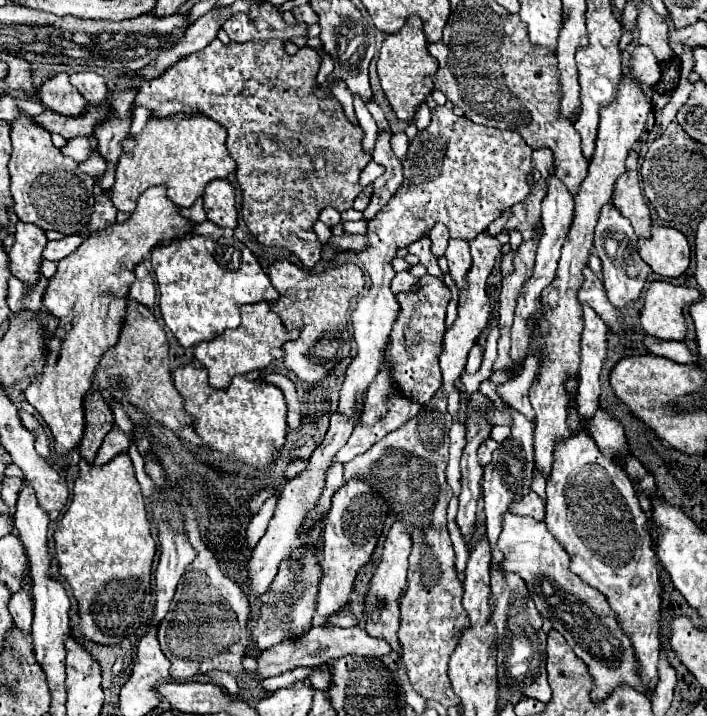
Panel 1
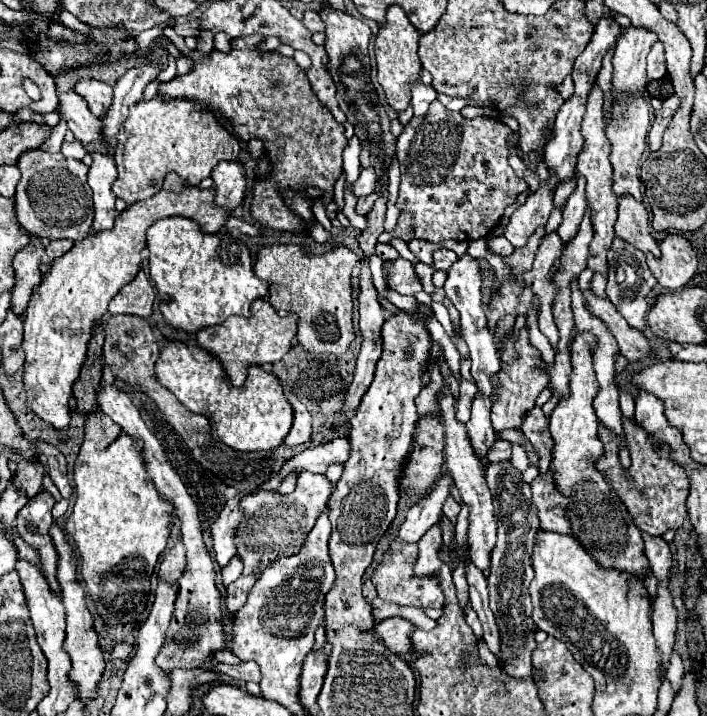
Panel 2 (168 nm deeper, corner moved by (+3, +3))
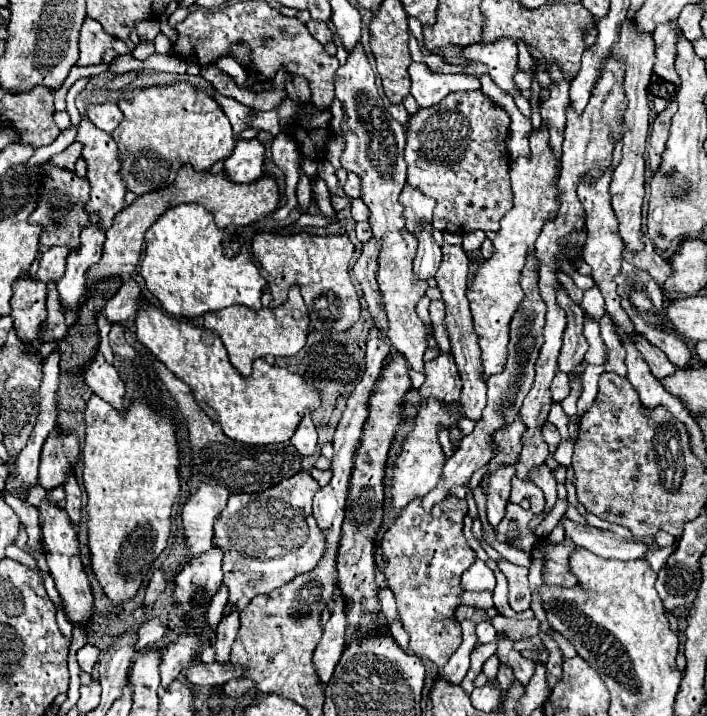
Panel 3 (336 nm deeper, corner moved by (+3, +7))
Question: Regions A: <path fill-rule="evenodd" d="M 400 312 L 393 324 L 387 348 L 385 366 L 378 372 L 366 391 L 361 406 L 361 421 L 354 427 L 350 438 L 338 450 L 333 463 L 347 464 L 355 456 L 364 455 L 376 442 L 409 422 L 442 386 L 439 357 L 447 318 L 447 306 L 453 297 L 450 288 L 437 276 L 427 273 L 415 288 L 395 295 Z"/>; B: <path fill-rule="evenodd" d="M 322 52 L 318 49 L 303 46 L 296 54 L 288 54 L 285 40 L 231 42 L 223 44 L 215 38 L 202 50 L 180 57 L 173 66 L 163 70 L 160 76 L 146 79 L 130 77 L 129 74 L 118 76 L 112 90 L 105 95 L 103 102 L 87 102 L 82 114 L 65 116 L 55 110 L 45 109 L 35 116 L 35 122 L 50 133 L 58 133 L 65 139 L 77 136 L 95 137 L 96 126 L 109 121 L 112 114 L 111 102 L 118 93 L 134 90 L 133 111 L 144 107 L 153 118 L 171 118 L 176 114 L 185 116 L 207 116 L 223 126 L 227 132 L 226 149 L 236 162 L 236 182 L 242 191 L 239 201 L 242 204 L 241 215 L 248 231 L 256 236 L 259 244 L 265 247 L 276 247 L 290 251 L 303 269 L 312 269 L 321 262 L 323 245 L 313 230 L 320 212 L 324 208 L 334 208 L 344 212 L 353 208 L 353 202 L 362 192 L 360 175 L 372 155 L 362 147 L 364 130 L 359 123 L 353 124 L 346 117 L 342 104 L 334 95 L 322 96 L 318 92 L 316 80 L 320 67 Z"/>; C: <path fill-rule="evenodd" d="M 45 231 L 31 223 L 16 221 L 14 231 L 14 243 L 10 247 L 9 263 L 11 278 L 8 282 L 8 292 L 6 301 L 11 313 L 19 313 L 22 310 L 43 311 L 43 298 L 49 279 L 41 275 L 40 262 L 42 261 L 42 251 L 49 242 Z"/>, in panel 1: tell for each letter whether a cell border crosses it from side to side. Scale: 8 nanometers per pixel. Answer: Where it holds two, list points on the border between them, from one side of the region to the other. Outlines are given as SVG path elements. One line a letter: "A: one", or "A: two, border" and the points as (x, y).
A: two, border (385, 363), (391, 366), (391, 377), (396, 386), (407, 397), (415, 398), (423, 405)
B: one
C: two, border (40, 274), (38, 279), (30, 286), (19, 277), (11, 275)

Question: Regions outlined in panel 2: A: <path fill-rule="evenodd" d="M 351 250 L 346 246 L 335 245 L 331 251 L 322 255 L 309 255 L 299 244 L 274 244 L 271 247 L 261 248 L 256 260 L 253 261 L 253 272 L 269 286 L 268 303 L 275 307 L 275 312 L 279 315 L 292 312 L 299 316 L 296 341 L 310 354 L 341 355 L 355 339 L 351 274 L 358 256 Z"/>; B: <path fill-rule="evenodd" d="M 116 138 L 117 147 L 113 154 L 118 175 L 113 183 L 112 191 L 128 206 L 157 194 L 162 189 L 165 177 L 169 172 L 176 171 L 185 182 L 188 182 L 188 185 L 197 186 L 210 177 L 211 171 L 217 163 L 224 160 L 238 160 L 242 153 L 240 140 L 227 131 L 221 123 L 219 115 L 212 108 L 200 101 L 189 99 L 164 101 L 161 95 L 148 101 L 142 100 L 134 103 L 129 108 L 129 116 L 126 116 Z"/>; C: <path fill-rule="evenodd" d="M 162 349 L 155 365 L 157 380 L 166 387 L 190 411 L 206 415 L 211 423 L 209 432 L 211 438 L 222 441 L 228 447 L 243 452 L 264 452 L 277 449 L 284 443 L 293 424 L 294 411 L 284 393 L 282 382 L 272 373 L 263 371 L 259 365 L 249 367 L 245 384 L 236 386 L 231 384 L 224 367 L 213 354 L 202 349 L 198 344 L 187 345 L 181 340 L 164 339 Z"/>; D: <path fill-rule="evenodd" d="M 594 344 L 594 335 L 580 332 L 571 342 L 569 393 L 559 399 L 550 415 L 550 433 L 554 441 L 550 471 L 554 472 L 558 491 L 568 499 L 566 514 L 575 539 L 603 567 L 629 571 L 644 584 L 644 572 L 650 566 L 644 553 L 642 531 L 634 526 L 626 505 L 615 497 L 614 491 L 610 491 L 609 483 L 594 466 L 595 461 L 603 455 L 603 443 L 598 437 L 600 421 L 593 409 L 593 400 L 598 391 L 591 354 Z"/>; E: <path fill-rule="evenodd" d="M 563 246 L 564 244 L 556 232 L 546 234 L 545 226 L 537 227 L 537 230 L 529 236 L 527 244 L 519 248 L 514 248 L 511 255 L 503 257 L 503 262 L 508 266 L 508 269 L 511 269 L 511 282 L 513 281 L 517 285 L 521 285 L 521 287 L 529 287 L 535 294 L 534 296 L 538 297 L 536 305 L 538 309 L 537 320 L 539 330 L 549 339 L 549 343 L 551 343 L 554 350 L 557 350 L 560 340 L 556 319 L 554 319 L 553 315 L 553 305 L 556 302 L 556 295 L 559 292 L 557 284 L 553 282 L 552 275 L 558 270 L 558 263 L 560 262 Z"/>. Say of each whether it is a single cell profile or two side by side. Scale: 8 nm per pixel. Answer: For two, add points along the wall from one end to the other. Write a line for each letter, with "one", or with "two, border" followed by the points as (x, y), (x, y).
A: one
B: one
C: one
D: one
E: two, border (546, 235), (540, 241), (531, 268), (523, 274), (523, 282), (526, 285)

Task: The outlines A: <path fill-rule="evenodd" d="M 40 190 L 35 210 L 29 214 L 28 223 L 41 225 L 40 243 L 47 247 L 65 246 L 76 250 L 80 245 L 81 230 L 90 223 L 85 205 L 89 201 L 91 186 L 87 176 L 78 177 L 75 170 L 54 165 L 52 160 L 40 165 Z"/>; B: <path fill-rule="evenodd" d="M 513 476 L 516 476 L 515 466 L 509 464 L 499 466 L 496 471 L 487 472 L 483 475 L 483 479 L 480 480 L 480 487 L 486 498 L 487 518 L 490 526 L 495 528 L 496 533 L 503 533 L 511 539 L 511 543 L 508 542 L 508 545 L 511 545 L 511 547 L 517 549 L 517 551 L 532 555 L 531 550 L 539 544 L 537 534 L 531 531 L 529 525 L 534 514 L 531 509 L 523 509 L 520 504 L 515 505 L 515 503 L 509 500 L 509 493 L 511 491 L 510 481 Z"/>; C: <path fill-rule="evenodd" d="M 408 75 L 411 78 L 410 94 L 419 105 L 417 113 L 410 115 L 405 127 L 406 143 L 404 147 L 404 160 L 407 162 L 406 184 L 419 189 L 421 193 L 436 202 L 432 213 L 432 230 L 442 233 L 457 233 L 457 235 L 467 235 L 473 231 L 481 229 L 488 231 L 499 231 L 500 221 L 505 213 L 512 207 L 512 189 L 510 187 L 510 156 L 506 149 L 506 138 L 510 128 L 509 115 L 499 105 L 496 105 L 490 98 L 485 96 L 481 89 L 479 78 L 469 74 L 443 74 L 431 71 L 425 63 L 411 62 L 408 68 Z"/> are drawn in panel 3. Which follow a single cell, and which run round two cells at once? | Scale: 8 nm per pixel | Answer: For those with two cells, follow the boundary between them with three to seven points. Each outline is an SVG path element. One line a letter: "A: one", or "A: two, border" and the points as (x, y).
A: one
B: two, border (508, 499), (505, 503), (504, 515), (495, 528)
C: two, border (479, 90), (451, 92), (435, 104), (419, 108)

